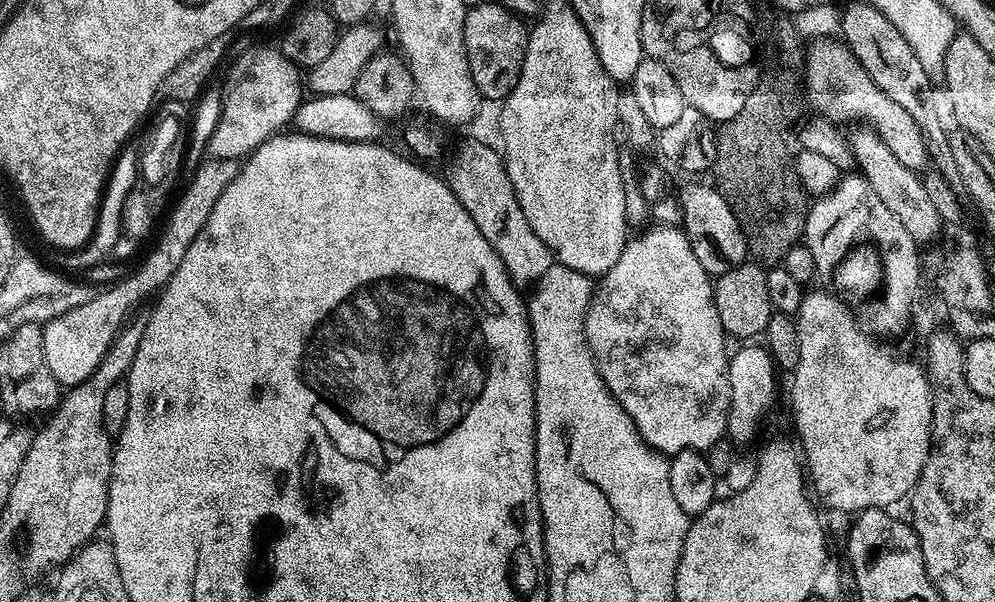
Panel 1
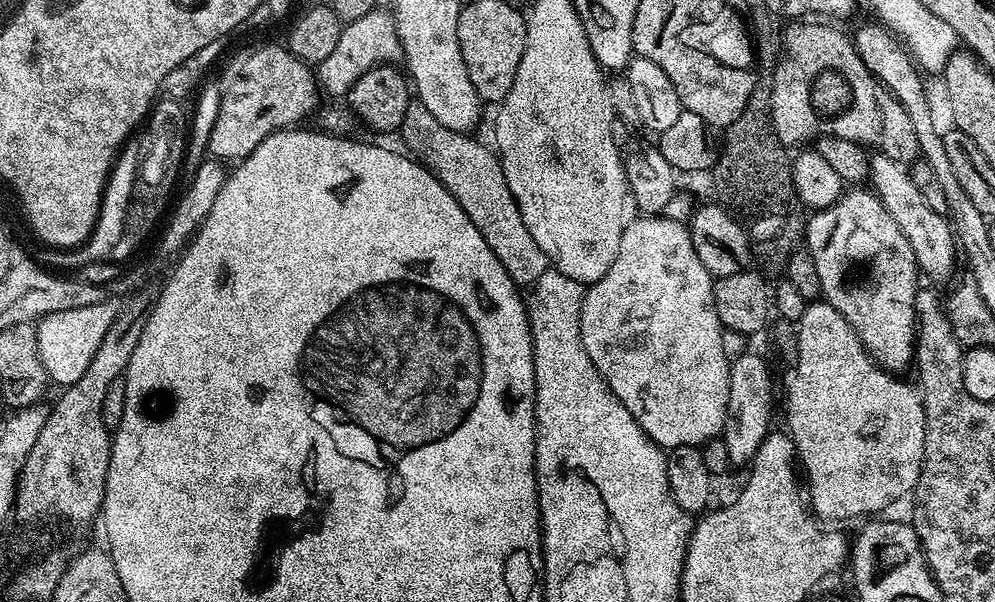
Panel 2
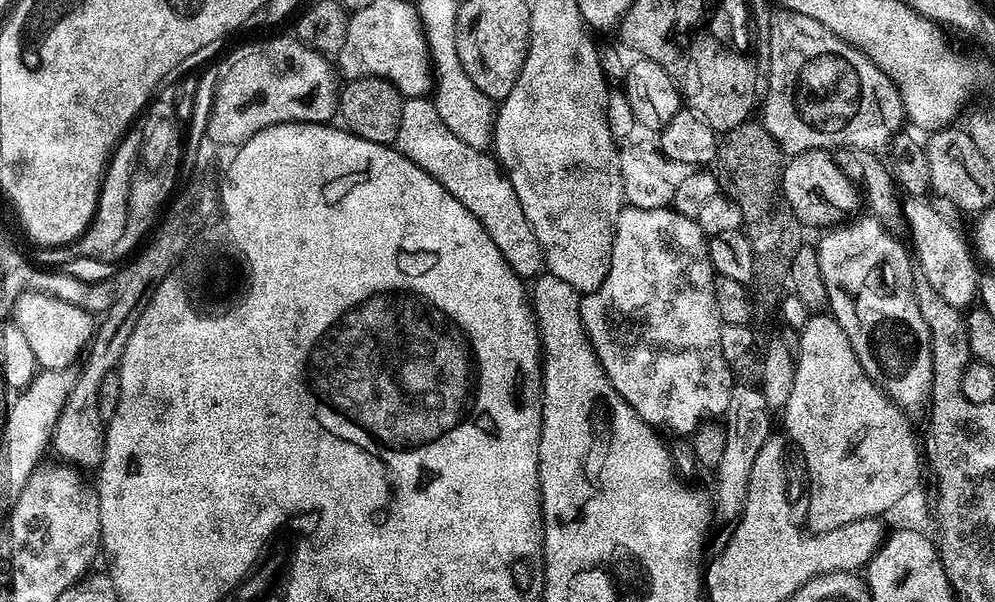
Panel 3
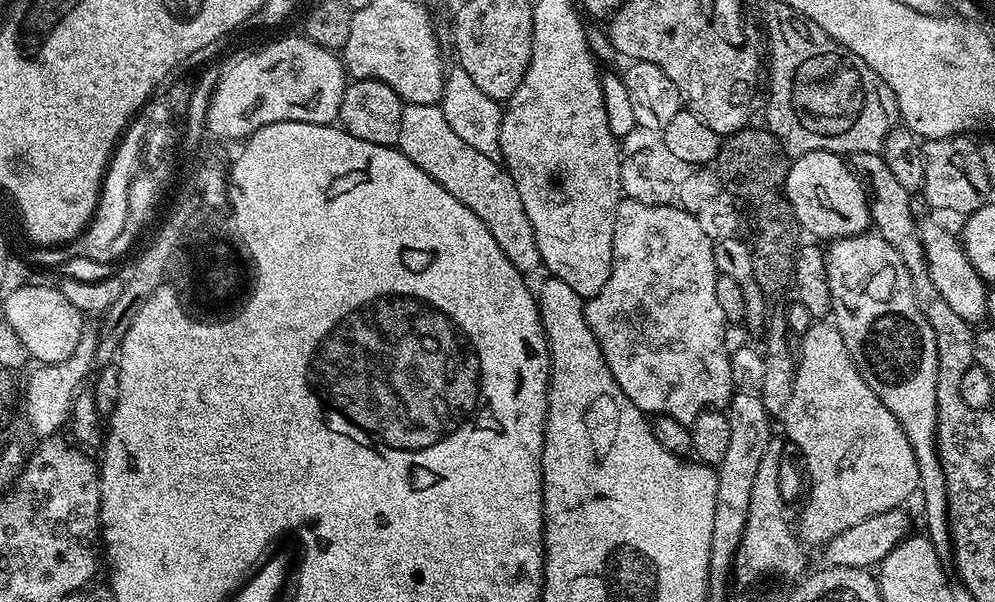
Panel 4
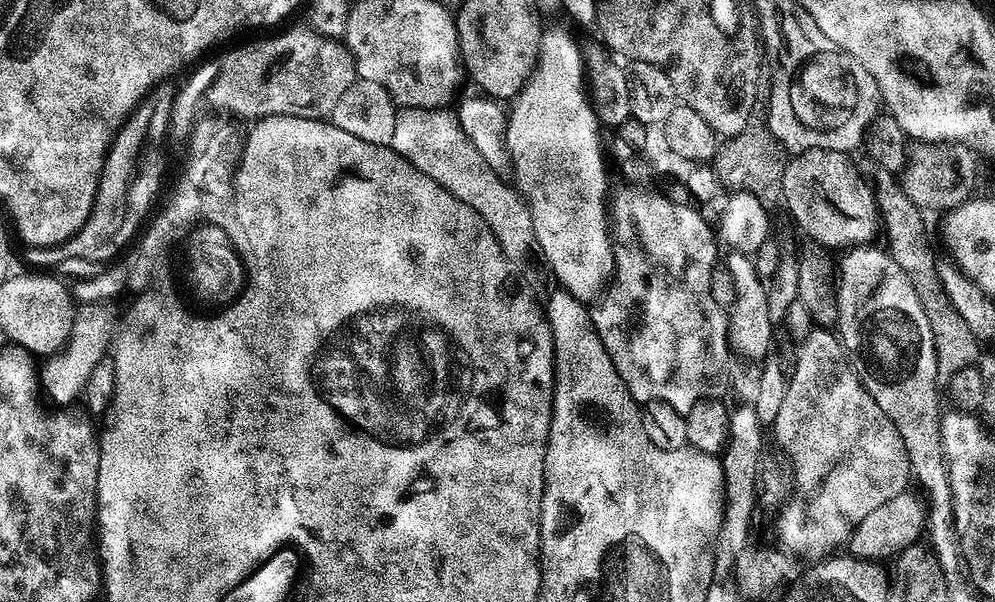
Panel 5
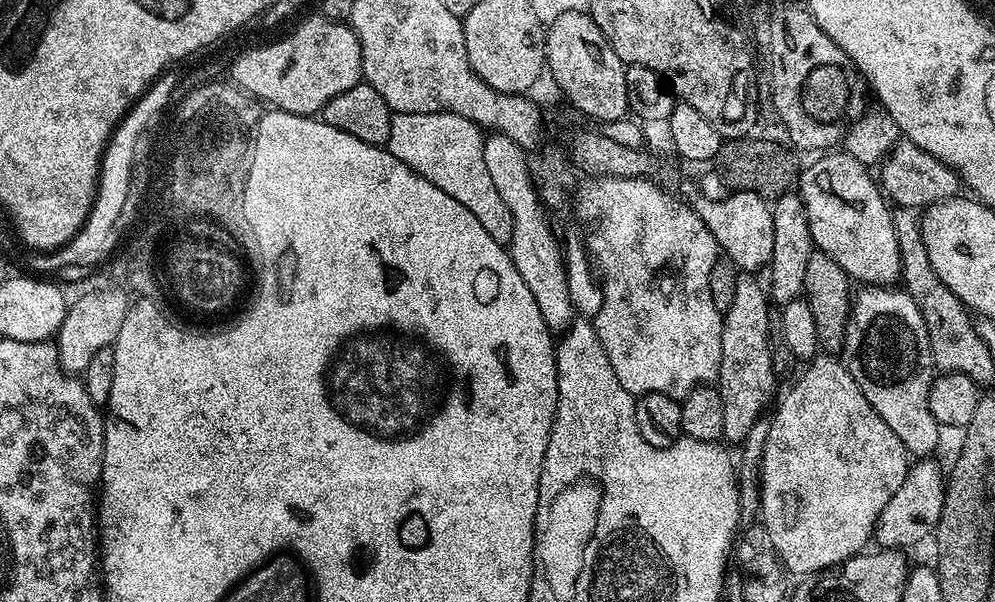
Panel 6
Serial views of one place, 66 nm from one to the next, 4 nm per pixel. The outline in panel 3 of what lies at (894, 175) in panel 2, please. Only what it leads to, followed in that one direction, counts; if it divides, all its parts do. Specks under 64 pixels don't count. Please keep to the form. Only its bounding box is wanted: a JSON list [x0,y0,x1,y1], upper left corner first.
[902,198,977,309]

